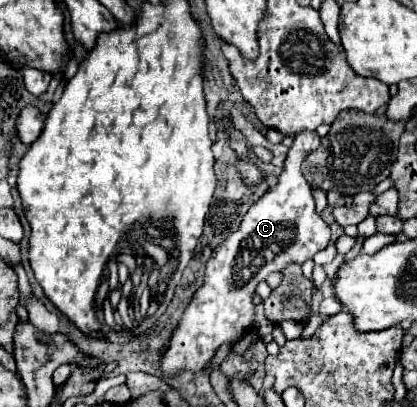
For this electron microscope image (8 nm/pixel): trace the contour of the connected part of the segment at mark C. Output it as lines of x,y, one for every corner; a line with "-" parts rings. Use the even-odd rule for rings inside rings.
304,130
294,138
294,144
286,156
278,184
272,186
256,204
250,206
240,228
220,244
208,264
204,286
194,294
188,310
184,312
178,328
174,330
168,352
162,360
162,370
172,376
180,370
200,372
210,362
220,344
234,340
240,334
252,330
254,304
252,294
270,272
278,272
286,264
302,264
306,258
314,258
330,242
328,224
316,214
314,198
308,182
304,180
300,166
310,152
320,146
316,132

